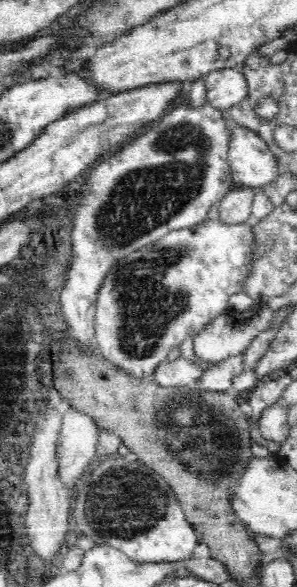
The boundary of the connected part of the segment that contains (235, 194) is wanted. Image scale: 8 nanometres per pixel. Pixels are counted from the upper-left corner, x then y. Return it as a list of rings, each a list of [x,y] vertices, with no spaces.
[[[237,186],[229,190],[218,204],[219,219],[232,224],[253,218],[251,205],[256,191],[253,186]]]

